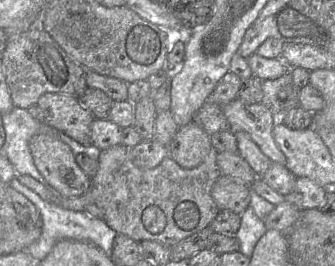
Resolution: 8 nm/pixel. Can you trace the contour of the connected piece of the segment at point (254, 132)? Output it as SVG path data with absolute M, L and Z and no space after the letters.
M239 98L221 107L230 131L246 132L272 163L285 166L286 157L276 144L272 129L277 117L262 103L246 104Z

